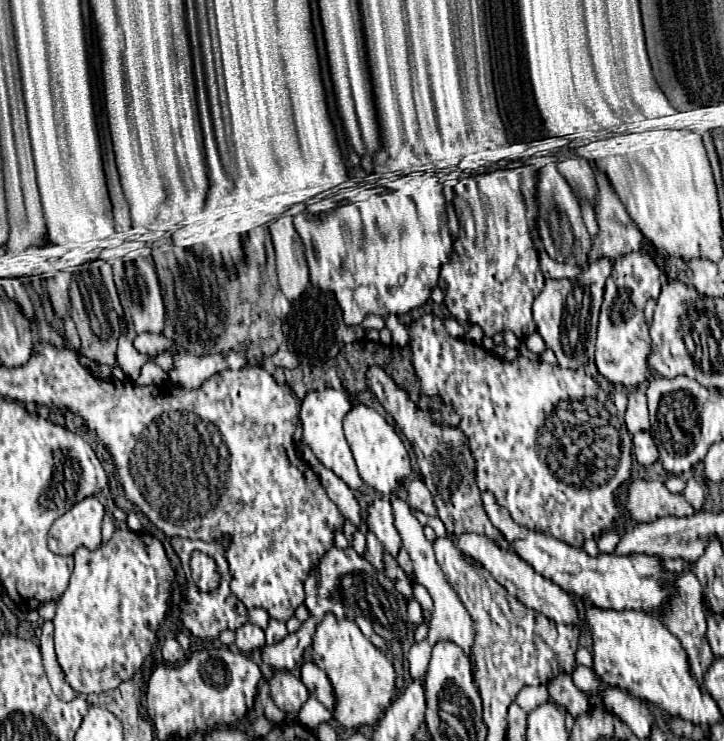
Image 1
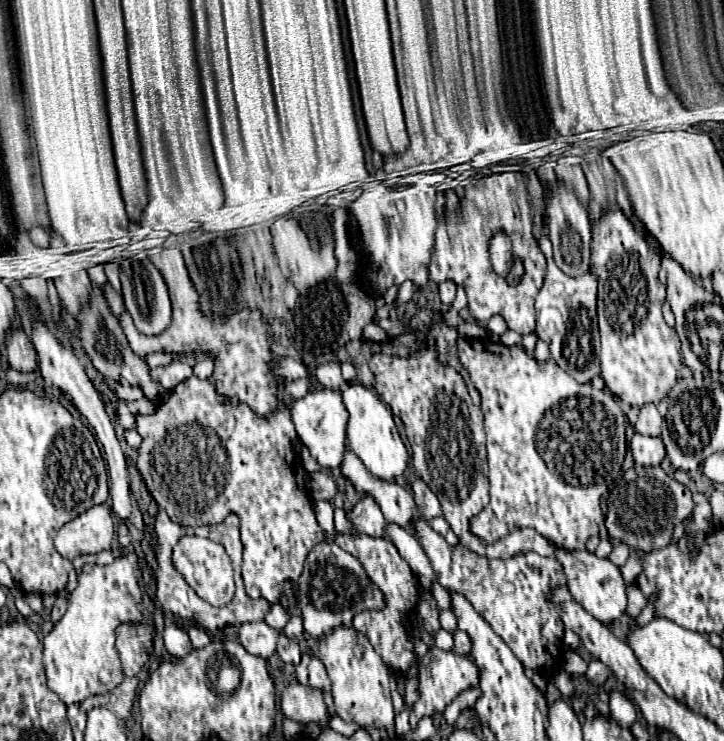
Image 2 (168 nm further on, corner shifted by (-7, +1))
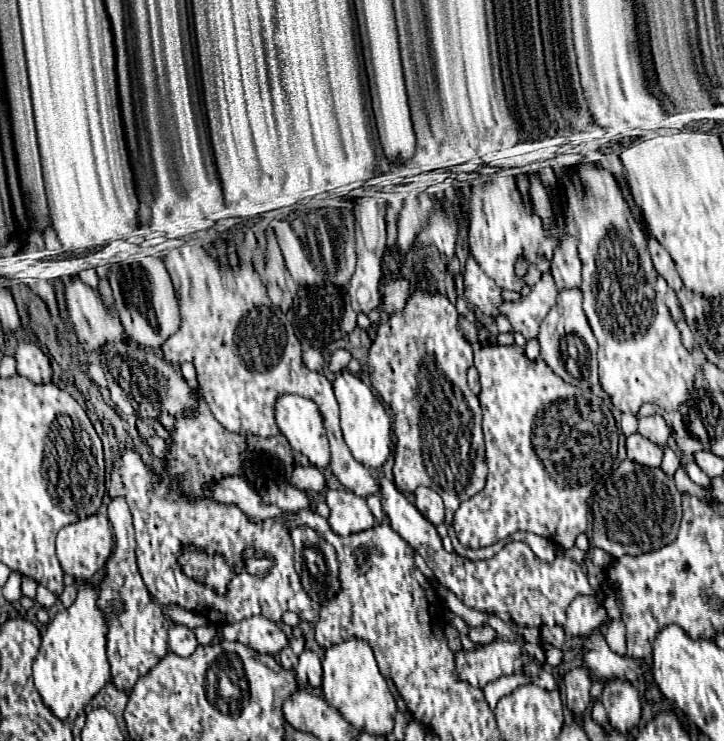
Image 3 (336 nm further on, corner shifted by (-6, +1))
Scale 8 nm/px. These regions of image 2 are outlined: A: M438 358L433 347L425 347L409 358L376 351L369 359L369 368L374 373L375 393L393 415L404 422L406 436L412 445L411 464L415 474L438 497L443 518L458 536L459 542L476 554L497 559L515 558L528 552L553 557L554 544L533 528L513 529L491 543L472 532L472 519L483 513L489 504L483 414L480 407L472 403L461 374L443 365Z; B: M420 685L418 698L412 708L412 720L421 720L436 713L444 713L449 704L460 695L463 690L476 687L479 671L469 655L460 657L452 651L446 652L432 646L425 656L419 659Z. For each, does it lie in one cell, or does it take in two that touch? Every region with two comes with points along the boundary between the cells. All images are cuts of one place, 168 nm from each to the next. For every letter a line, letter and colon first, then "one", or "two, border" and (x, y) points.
A: one
B: one

